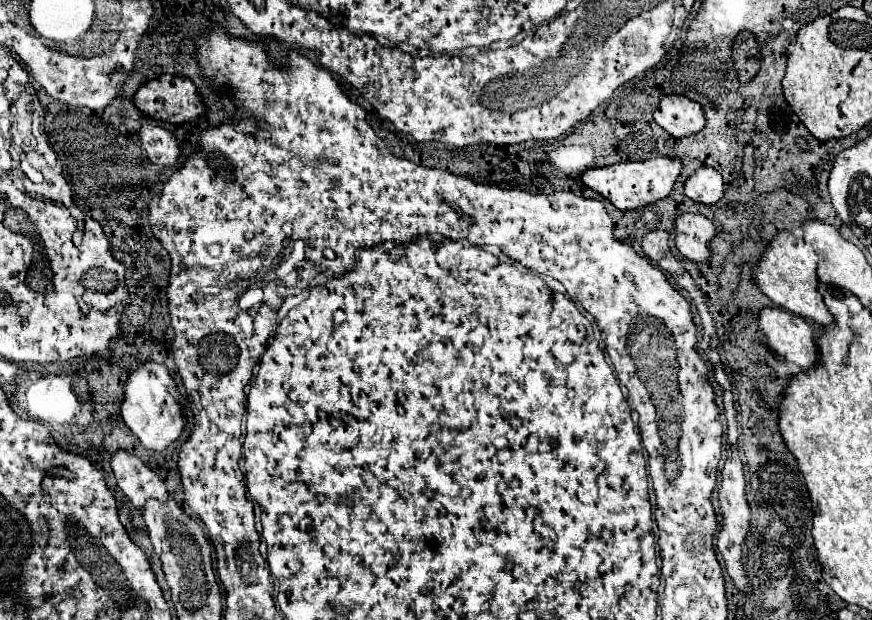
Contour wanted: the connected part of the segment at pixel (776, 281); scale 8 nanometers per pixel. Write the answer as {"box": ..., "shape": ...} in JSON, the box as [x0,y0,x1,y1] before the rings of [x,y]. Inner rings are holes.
{"box":[756,231,834,327],"shape":[[[780,231],[776,239],[766,247],[760,263],[756,265],[756,283],[764,295],[768,295],[778,307],[796,313],[804,319],[810,319],[816,325],[830,327],[834,325],[834,317],[830,315],[828,307],[824,305],[822,295],[818,293],[818,255],[816,251],[804,243],[802,237],[790,233],[790,231]]]}

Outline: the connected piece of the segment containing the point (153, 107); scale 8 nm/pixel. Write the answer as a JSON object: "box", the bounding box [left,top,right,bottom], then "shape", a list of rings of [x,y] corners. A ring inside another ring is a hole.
{"box":[134,75,204,123],"shape":[[[162,75],[144,83],[134,95],[136,107],[156,121],[186,123],[204,115],[198,87],[186,77]]]}

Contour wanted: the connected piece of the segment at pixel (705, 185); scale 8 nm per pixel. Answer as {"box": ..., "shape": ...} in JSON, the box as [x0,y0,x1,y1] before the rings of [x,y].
{"box":[684,167,724,205],"shape":[[[702,167],[690,175],[684,185],[684,193],[696,203],[716,205],[724,197],[724,179],[716,169]]]}

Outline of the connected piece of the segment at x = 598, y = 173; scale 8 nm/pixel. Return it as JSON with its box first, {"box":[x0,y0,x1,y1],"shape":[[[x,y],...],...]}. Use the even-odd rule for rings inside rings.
{"box":[578,157,684,211],"shape":[[[656,157],[648,161],[628,161],[628,163],[608,165],[608,167],[586,169],[578,177],[578,181],[584,187],[610,199],[620,211],[636,211],[636,209],[648,207],[650,203],[666,199],[674,191],[674,185],[682,173],[682,167],[684,163],[680,157]]]}

